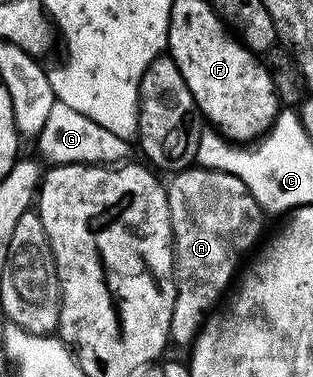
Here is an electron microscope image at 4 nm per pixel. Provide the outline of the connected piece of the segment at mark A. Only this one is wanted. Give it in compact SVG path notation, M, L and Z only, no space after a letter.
M193 164L186 170L175 171L171 175L172 183L167 183L168 203L170 204L170 220L172 221L172 245L176 251L176 295L174 296L174 316L170 316L169 339L184 348L191 347L196 341L200 329L204 327L210 315L217 309L215 304L210 304L214 296L221 299L229 293L234 279L230 272L238 272L242 263L238 256L246 256L261 241L260 233L264 230L265 211L260 209L258 200L230 172L221 170L207 170L206 167Z

